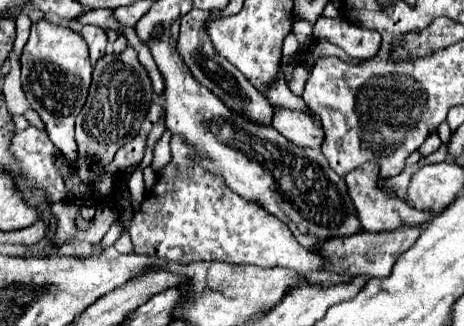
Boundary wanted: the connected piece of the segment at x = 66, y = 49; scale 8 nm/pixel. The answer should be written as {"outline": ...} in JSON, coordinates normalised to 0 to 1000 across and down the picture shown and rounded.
{"outline":[[[99,58],[69,77],[65,120],[47,156],[47,273],[56,285],[56,304],[65,328],[86,353],[86,365],[99,383],[99,402],[112,426],[112,439],[151,488],[164,488],[164,433],[159,433],[159,365],[172,347],[172,334],[185,316],[190,267],[198,242],[198,199],[190,181],[190,144],[181,120],[138,77],[116,77]]]}

